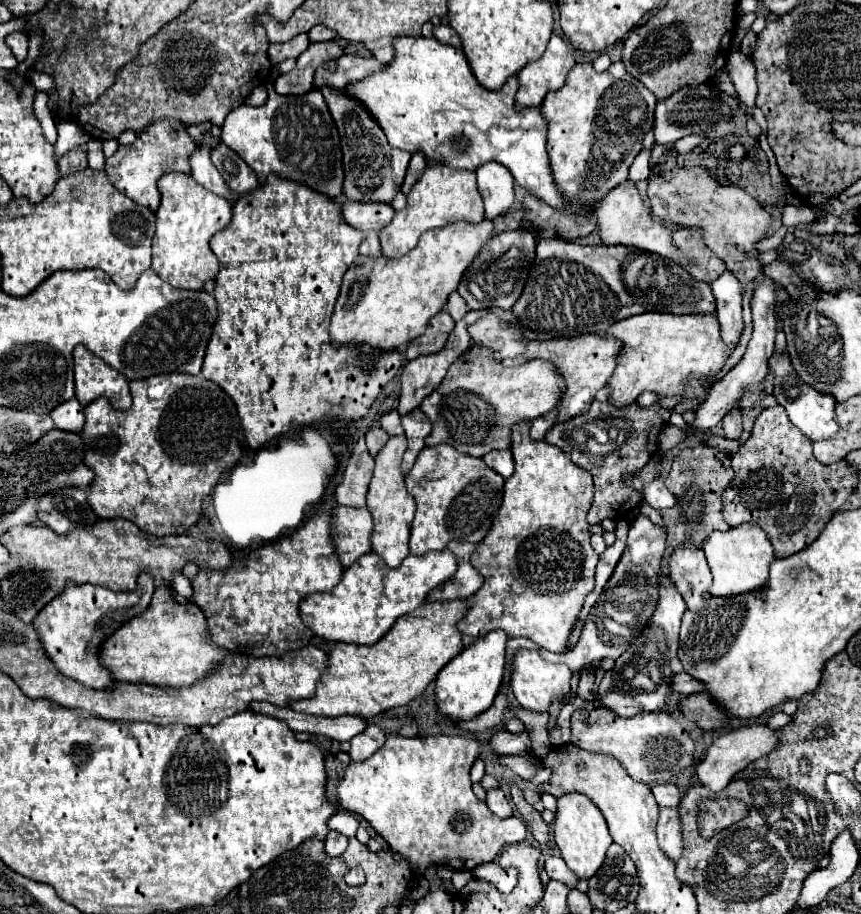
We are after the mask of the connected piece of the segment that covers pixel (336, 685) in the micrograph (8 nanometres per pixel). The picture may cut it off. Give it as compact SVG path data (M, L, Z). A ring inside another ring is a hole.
M468 601L424 603L400 617L374 645L336 643L328 653L328 669L320 685L316 685L316 695L312 699L294 701L288 707L304 715L360 715L370 719L386 709L410 703L422 695L438 671L462 651L462 635L456 629L456 621L464 617L466 609Z

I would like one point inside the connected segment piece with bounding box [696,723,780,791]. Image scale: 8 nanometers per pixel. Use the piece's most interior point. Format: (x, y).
(729, 753)

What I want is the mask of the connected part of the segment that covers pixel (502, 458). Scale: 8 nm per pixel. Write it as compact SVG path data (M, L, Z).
M508 449L496 451L496 453L486 453L484 455L484 463L490 469L494 469L496 473L500 473L504 479L514 473L514 457L512 457L512 453Z

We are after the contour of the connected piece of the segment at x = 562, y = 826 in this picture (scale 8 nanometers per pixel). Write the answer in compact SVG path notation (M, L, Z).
M566 793L558 799L556 821L554 821L554 841L562 851L566 865L580 877L590 879L602 865L606 849L612 843L612 837L606 827L606 819L600 809L582 793Z

